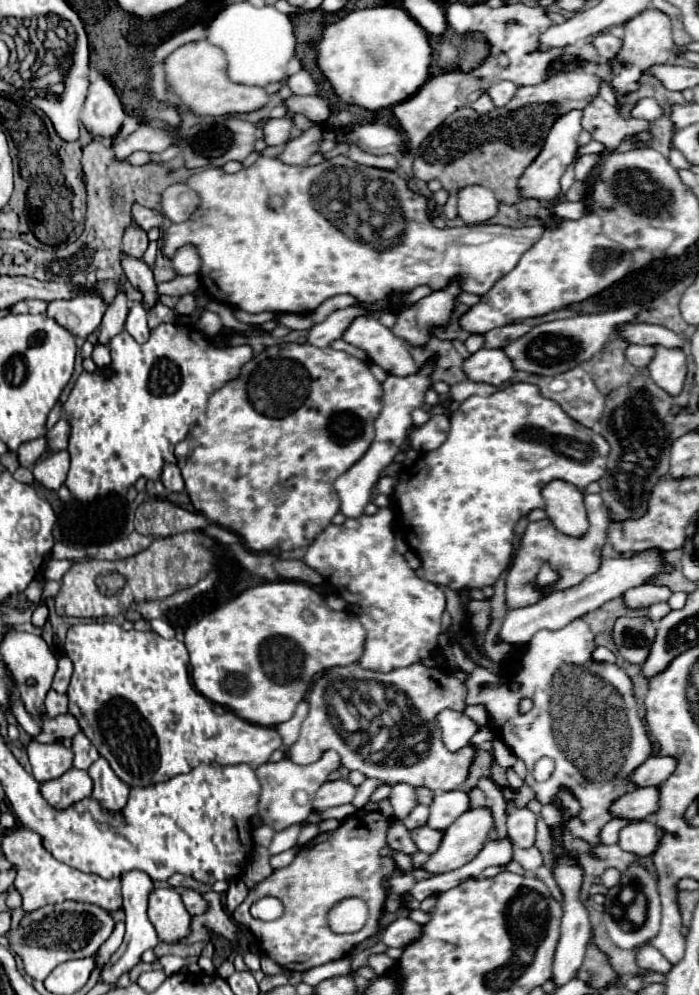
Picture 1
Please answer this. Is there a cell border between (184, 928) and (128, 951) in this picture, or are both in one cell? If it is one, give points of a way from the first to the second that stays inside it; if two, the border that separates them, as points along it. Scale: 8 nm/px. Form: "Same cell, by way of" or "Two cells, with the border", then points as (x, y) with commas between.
Two cells, with the border (155, 888), (148, 895), (147, 914), (150, 923), (156, 928), (158, 937), (161, 940)

